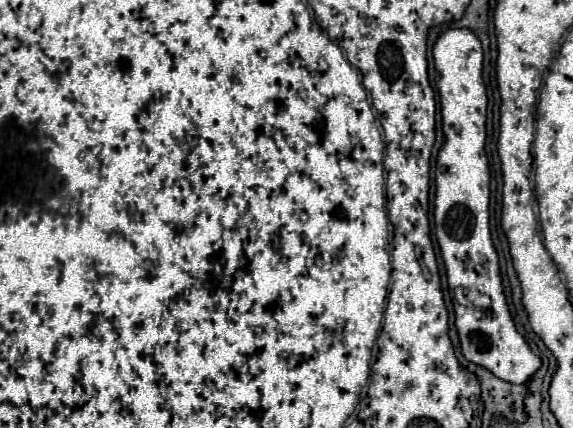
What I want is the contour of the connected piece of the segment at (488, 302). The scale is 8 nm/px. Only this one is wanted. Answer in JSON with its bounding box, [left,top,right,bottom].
[433,29,541,383]

